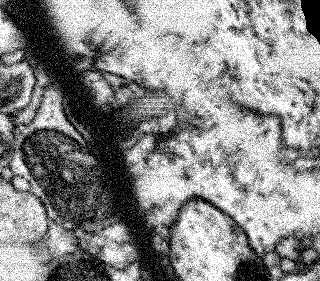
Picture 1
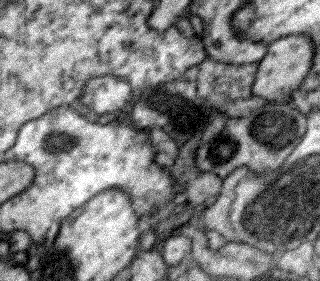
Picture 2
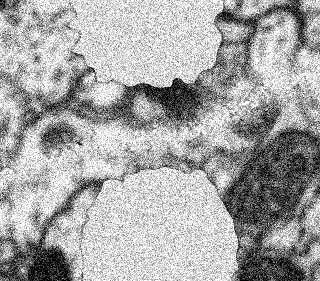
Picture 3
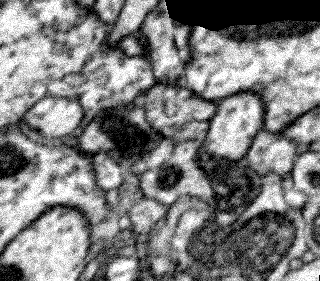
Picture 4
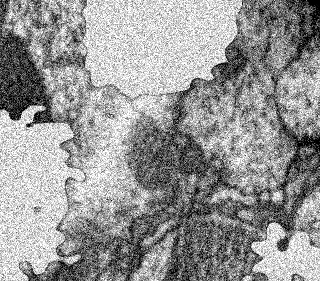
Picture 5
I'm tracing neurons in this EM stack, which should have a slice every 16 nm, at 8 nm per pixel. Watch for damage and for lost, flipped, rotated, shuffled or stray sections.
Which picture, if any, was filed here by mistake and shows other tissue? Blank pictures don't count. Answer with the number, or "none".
5

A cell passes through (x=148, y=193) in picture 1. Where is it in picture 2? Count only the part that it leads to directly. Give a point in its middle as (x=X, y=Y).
(x=74, y=159)

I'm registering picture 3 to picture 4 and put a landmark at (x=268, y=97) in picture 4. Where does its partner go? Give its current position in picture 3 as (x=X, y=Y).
(x=300, y=11)

